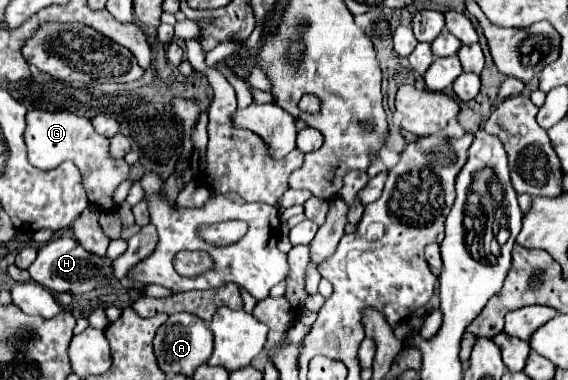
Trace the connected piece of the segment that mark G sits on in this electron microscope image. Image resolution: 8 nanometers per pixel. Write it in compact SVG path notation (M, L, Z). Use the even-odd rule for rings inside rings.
M31 110L27 112L27 128L25 128L25 144L27 144L27 158L39 170L53 170L65 160L73 160L75 166L81 170L83 186L89 194L89 202L99 208L113 208L111 194L113 190L127 178L129 166L125 160L111 160L107 156L109 140L99 136L89 118L75 116L71 112L45 112L45 110Z

